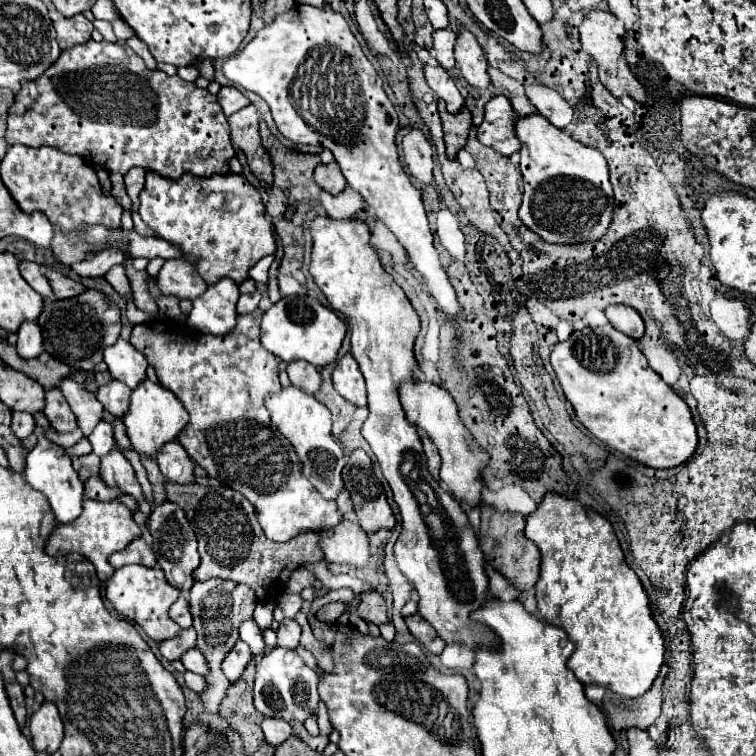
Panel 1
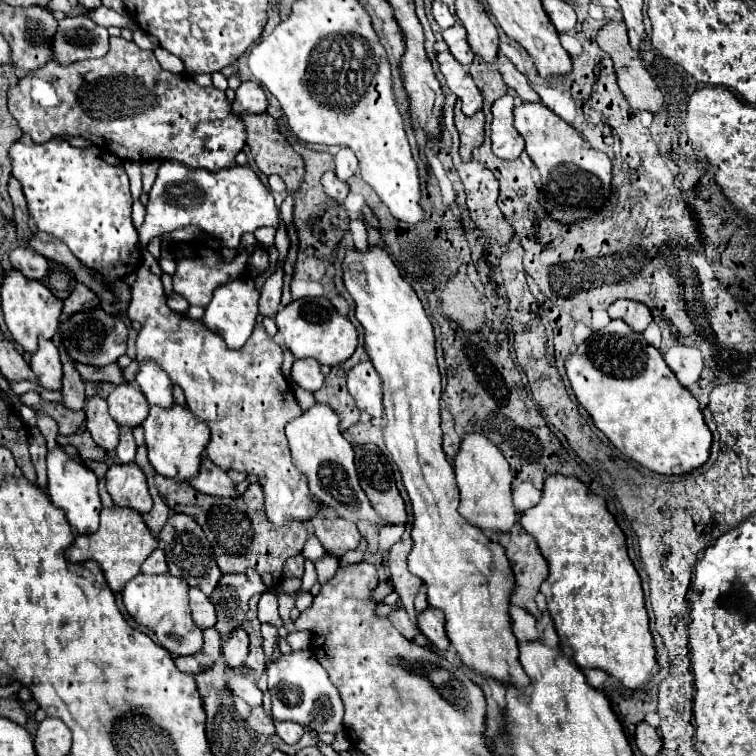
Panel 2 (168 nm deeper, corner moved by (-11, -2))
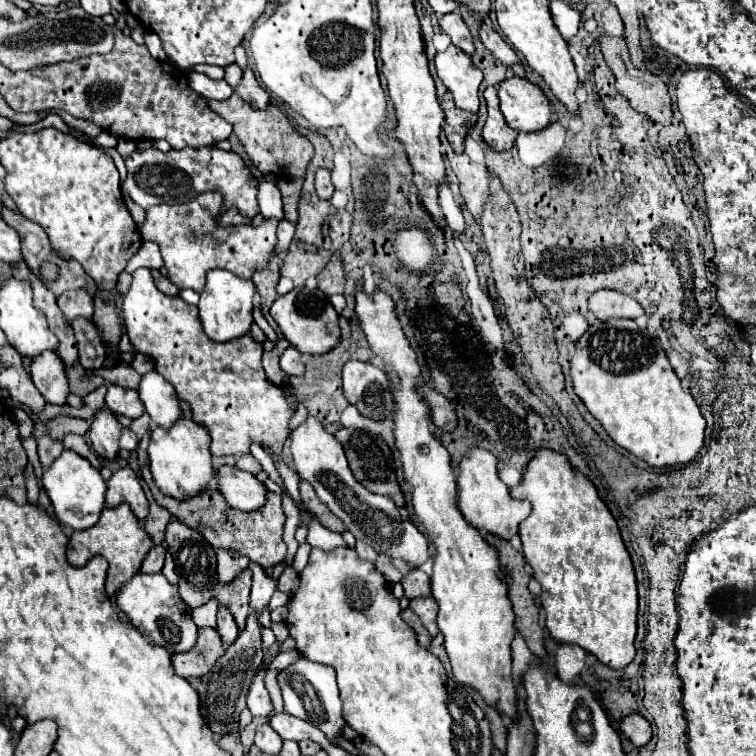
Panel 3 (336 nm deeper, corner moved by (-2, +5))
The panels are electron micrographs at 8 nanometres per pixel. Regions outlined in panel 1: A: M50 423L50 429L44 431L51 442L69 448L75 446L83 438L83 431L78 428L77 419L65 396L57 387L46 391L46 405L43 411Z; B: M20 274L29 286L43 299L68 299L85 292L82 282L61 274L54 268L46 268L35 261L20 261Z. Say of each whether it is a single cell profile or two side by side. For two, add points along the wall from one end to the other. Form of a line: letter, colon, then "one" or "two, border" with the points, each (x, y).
A: two, border (51, 428), (60, 433), (67, 433), (77, 428)
B: two, border (47, 268), (44, 273), (53, 297)

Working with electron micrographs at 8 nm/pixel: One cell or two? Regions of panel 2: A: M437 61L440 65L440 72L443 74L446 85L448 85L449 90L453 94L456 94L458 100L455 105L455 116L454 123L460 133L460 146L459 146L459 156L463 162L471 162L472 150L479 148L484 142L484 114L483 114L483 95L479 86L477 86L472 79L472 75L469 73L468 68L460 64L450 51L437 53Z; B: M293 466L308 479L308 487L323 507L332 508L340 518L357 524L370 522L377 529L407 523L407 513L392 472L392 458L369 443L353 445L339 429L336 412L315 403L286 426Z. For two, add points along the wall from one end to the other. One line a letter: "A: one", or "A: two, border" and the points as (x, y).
A: two, border (458, 99), (460, 100), (461, 111), (465, 115), (471, 115), (478, 110), (482, 111)
B: two, border (353, 445), (354, 465), (360, 487), (369, 499), (371, 506), (391, 523)

